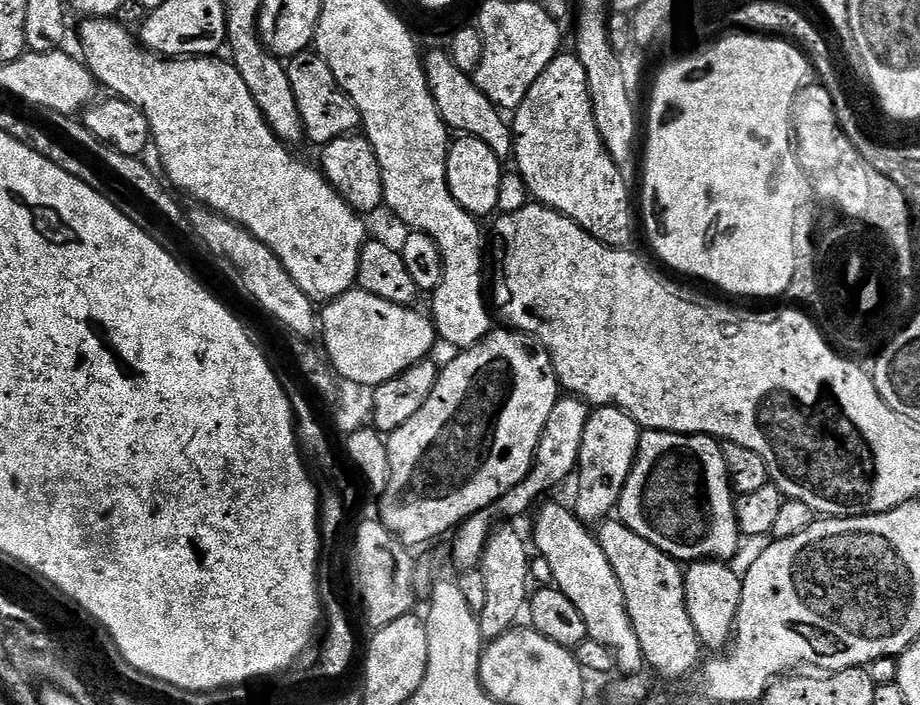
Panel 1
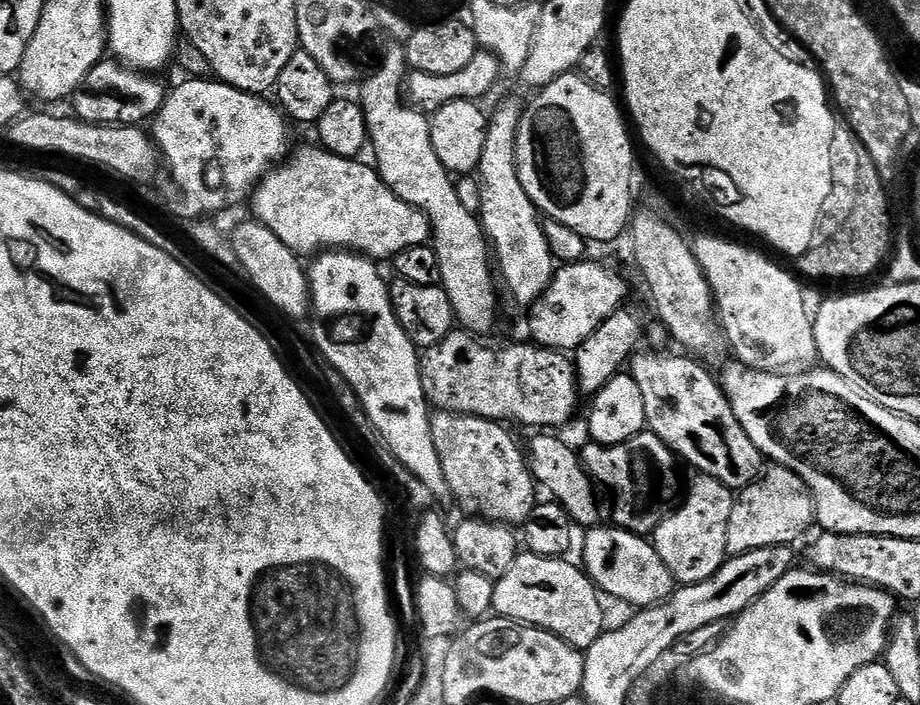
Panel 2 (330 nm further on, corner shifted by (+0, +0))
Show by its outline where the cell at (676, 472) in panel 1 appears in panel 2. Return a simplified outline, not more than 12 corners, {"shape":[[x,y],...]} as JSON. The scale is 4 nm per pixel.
{"shape":[[650,431],[588,442],[612,520],[651,537],[677,503],[678,457]]}

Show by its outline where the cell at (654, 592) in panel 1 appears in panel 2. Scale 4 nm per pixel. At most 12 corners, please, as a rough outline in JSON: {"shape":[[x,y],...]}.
{"shape":[[536,434],[526,459],[541,489],[587,530],[601,523],[579,451]]}

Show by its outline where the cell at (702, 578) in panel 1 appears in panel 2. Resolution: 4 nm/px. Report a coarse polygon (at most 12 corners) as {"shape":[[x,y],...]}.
{"shape":[[693,475],[650,539],[677,585],[729,559],[733,489]]}

